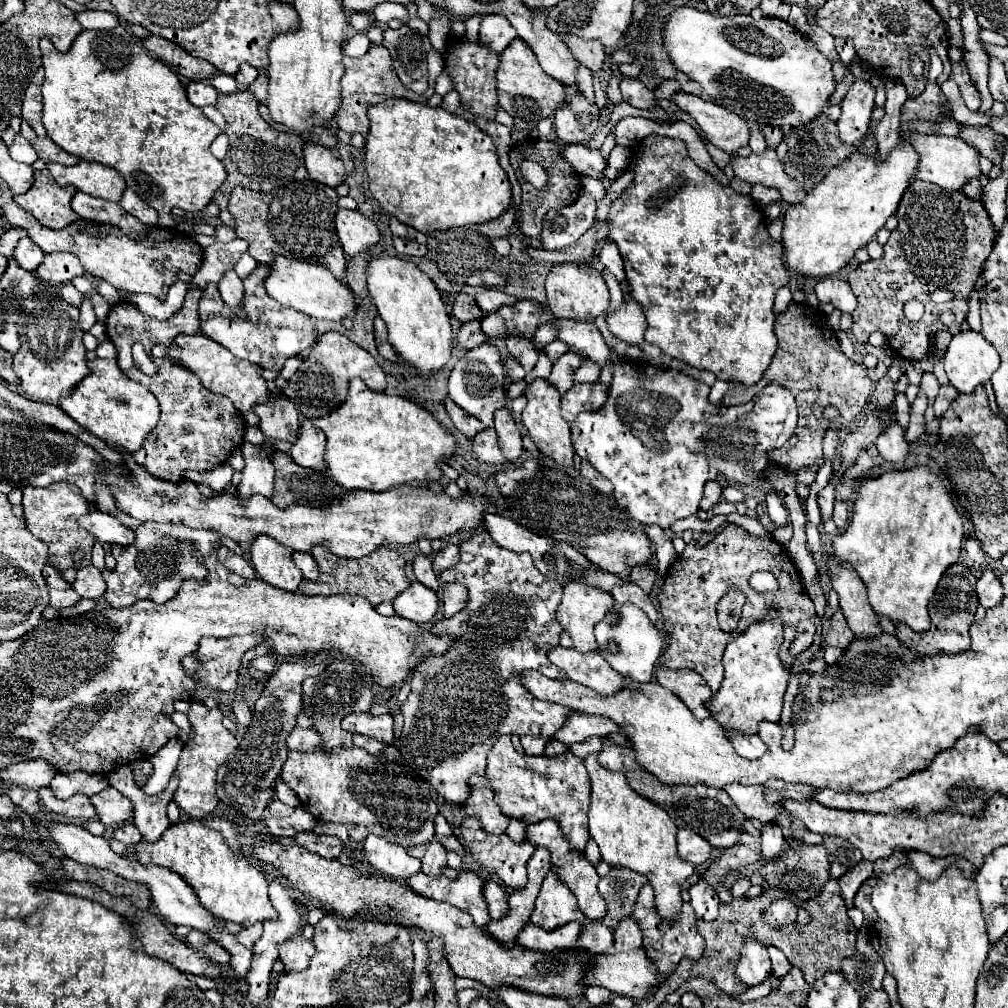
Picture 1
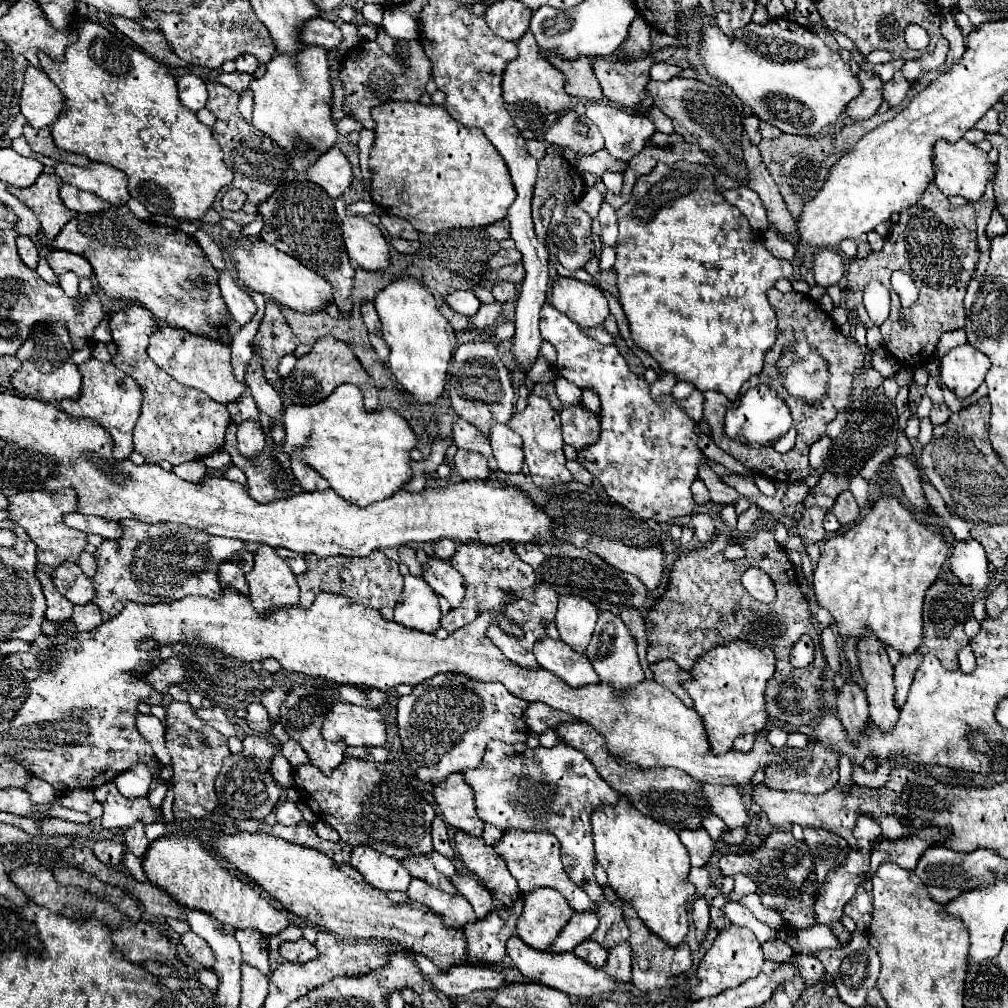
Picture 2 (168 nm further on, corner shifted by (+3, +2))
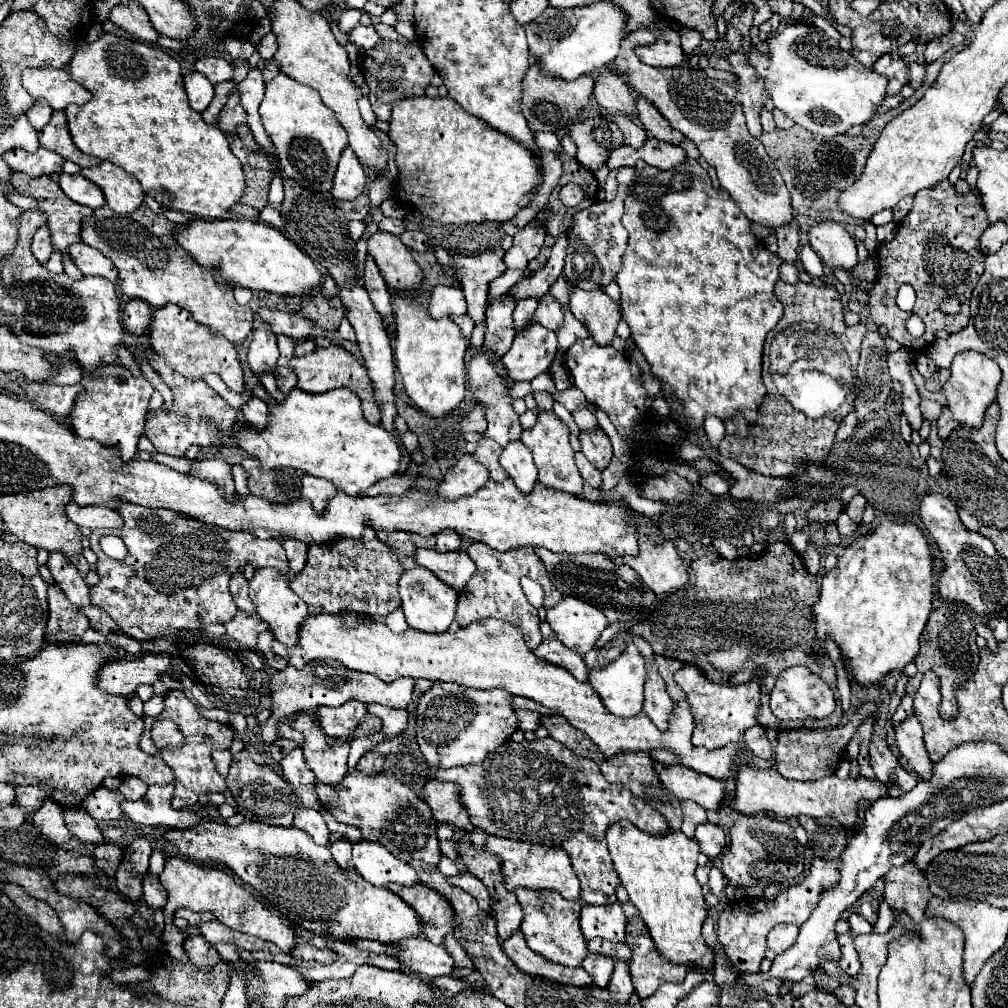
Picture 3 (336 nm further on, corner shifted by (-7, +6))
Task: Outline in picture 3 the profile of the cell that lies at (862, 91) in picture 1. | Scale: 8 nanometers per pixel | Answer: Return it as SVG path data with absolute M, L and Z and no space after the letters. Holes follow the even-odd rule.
M890 52L886 56L882 56L876 64L874 70L884 74L888 78L888 96L894 96L902 90L904 84L908 84L908 70L906 64L900 62L900 52Z

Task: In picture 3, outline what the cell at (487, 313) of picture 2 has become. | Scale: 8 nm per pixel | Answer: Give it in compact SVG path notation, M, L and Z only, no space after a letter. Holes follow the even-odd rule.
M560 236L556 244L552 246L552 254L546 262L544 268L532 272L530 276L522 278L522 282L514 284L508 290L508 296L514 300L524 300L524 298L542 298L550 286L558 280L564 268L564 256L566 256L566 236Z

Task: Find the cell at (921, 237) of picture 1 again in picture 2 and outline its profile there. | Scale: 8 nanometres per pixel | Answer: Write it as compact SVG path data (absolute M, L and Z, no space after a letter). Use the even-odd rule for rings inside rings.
M930 184L922 198L908 210L900 214L898 224L892 226L884 248L880 252L872 252L868 258L852 260L846 274L846 304L848 310L854 314L852 318L860 318L868 328L874 326L868 318L864 304L862 304L862 290L868 282L880 280L882 284L890 284L890 274L894 270L906 270L918 290L918 300L902 308L896 292L892 292L892 308L888 320L878 326L884 338L884 346L892 356L900 362L910 366L926 364L936 350L936 342L944 332L958 330L964 326L964 294L966 286L972 280L978 264L978 246L976 246L976 220L974 220L974 206L966 204L954 208L948 198ZM900 310L906 318L906 328L900 326L898 316Z

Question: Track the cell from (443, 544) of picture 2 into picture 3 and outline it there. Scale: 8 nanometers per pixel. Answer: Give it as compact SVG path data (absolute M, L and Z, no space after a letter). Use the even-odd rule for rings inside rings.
M446 530L436 536L436 550L438 552L454 552L460 548L460 544L462 544L462 538L456 532Z

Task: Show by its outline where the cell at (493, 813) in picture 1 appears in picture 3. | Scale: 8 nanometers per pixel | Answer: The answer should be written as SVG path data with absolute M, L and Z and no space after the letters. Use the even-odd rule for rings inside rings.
M428 780L424 786L422 798L426 804L430 804L434 812L436 822L448 822L458 826L460 830L474 832L474 824L470 822L470 814L460 802L460 786L454 782L442 782L442 780Z

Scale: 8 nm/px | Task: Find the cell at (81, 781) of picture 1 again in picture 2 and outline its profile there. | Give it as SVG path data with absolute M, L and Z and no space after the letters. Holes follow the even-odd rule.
M30 778L30 782L26 784L24 790L30 794L30 800L36 806L48 806L54 798L58 798L58 794L54 794L54 788L48 782L36 780L36 778Z

